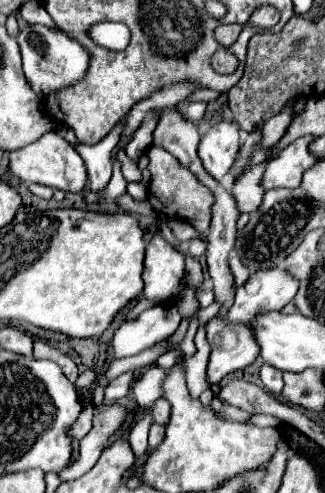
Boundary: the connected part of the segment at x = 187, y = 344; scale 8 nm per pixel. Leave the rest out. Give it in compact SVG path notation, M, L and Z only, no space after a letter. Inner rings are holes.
M194 317L188 325L188 331L186 331L186 337L184 341L180 343L180 349L184 355L194 355L196 353L196 345L194 345L194 333L196 333L196 327L198 327L198 317Z

